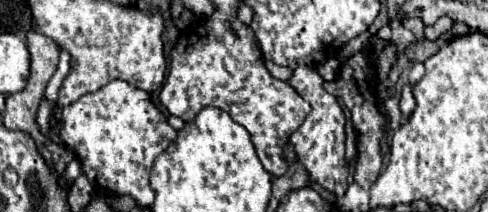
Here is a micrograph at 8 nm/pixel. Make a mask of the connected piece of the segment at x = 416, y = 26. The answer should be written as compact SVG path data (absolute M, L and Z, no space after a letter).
M412 16L412 18L404 18L402 24L404 24L404 28L412 30L416 38L422 38L422 36L424 36L424 32L422 32L422 30L424 30L424 22L422 22L420 18L416 18L416 16Z

